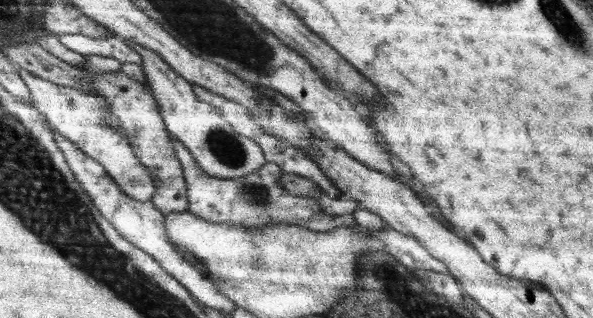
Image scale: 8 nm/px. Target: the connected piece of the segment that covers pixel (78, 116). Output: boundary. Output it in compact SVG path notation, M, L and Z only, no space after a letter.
M16 66L20 77L27 85L34 107L40 111L48 124L60 135L73 141L88 157L99 161L108 175L116 182L116 185L132 199L138 201L150 201L156 191L156 184L146 166L133 154L127 137L109 126L107 122L107 101L100 96L86 94L78 89L56 85L46 81L37 74L30 73Z

